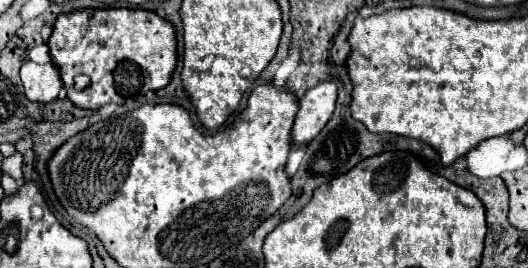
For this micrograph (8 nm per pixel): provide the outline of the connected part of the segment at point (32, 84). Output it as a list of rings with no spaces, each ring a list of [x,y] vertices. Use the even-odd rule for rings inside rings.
[[[26,60],[20,68],[20,78],[24,92],[32,102],[52,102],[58,98],[58,92],[62,88],[60,72],[52,62],[36,64],[32,60]]]

